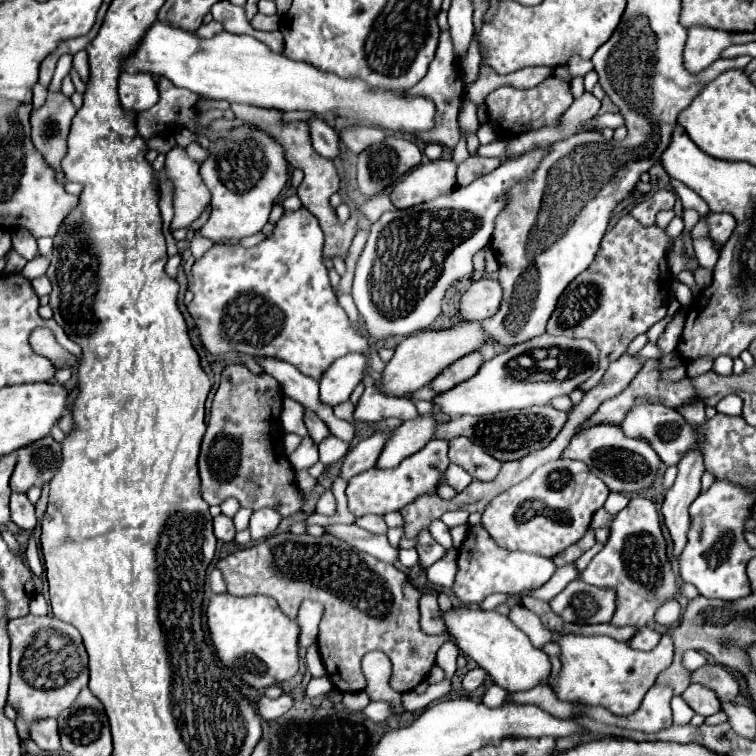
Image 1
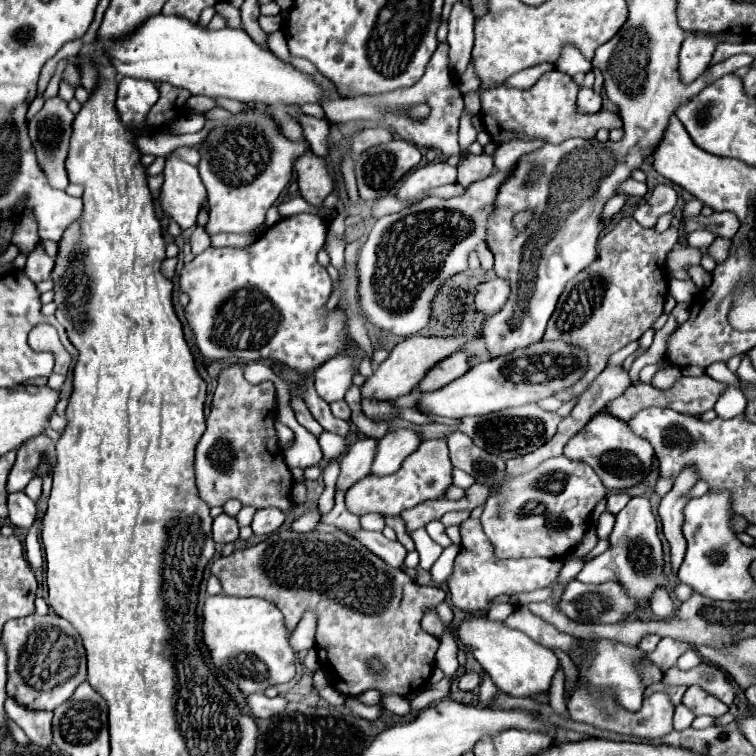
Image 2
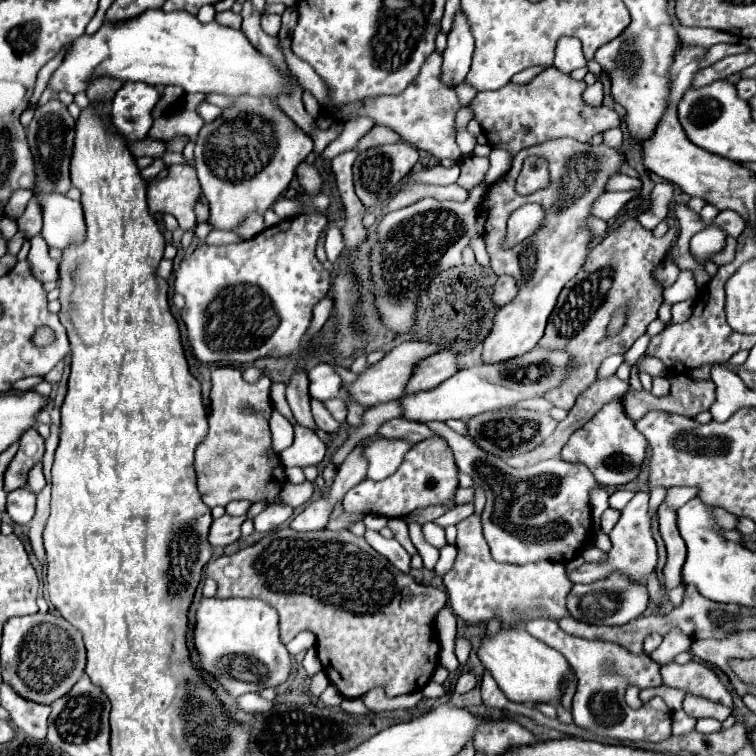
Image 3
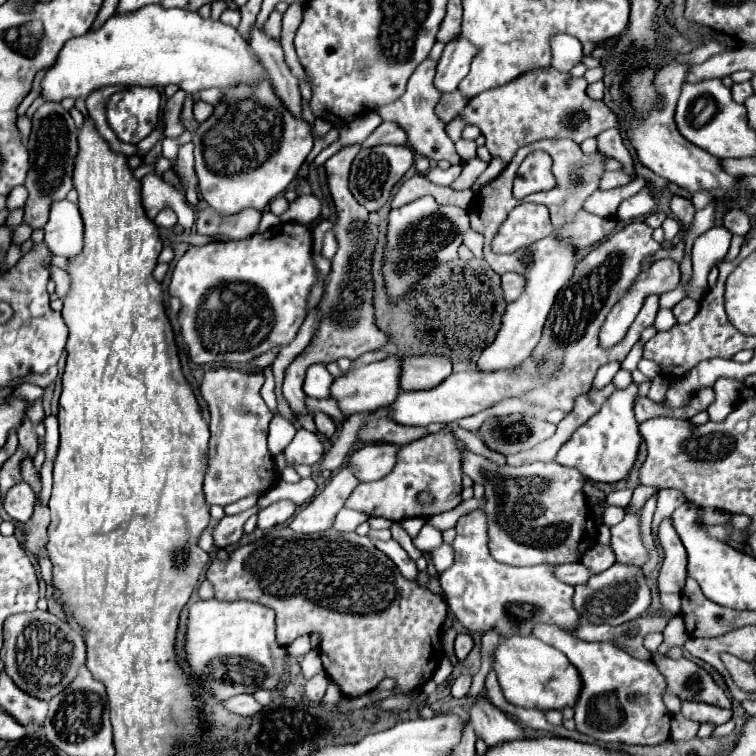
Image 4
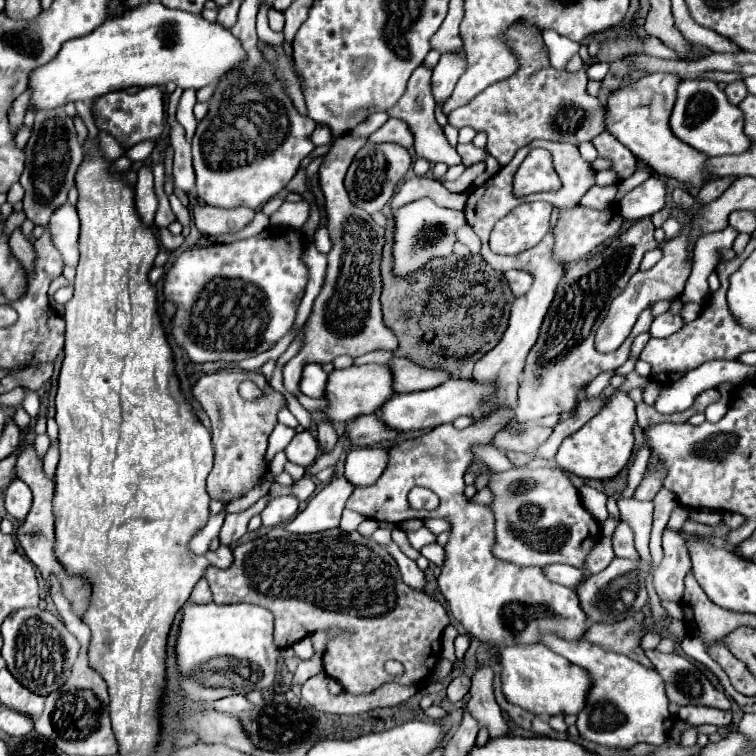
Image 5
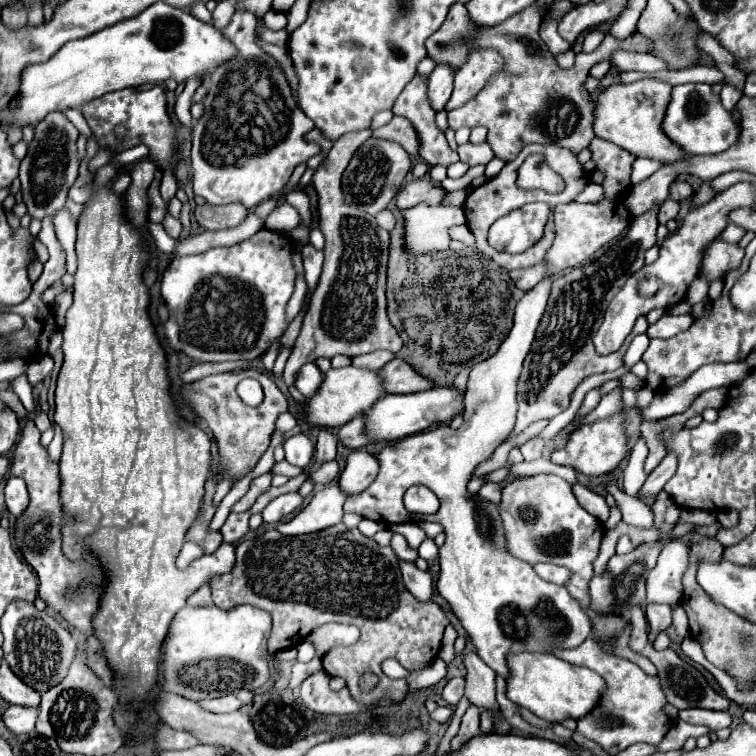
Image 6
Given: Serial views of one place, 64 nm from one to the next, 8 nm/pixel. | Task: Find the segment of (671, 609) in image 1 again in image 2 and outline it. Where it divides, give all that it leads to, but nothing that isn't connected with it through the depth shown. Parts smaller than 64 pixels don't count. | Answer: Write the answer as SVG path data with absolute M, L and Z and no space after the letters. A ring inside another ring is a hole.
M658 588L651 596L650 608L657 619L671 618L676 612L677 606L666 592L665 589Z

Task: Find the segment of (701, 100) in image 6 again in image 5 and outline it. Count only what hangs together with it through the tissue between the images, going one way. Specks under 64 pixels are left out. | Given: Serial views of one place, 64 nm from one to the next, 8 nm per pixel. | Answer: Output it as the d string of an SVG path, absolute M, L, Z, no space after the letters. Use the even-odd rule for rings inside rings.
M684 80L678 86L678 100L670 118L672 132L692 148L706 156L742 154L750 148L750 140L744 134L744 114L738 106L728 102L728 96L712 80Z

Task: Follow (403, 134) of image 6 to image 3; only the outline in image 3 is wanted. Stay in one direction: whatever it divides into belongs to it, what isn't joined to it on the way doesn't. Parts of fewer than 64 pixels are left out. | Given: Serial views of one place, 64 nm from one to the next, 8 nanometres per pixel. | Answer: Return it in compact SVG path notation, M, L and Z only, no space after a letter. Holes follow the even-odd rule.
M374 126L368 134L364 134L358 144L356 144L356 150L362 152L366 148L372 148L372 146L382 146L382 144L392 144L392 142L398 142L400 136L388 128L388 126Z

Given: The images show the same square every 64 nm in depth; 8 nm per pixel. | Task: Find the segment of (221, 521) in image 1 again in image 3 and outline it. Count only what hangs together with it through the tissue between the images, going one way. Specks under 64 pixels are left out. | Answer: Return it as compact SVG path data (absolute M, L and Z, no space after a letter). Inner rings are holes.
M228 514L216 518L210 526L210 544L212 546L228 546L240 538L240 526L244 522L244 516L232 518Z

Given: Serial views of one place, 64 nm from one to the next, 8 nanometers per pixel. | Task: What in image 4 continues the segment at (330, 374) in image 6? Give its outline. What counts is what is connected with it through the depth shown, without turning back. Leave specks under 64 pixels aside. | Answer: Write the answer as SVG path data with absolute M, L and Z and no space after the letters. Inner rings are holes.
M394 354L388 356L380 362L372 362L360 368L352 368L346 372L346 376L336 378L332 384L332 398L338 400L340 410L348 416L356 414L356 412L374 412L378 408L390 406L392 400L396 400L396 396L402 392L400 388L400 372L402 372L402 360L404 354ZM392 364L392 368L390 368Z

